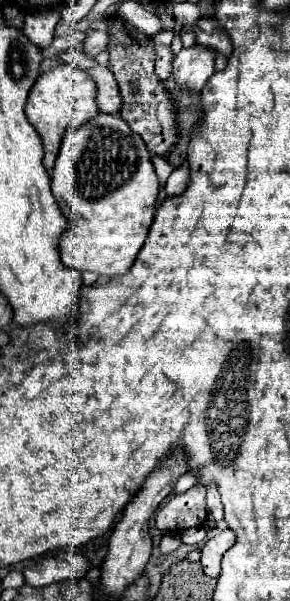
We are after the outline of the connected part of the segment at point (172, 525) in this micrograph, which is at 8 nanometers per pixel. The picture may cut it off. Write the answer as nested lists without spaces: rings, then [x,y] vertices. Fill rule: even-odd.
[[[195,485],[185,493],[175,495],[155,515],[155,525],[161,533],[181,535],[189,527],[203,525],[207,519],[205,487]]]

